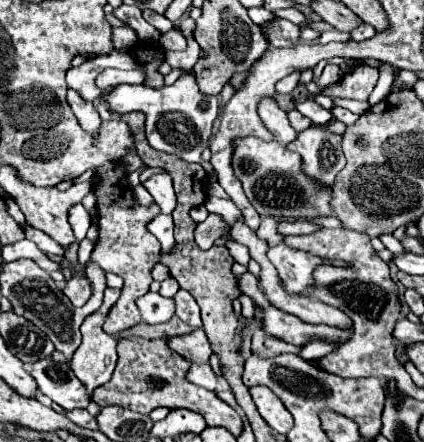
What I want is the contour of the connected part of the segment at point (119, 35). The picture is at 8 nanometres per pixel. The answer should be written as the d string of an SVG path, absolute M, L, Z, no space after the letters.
M114 29L112 33L112 41L114 41L114 47L120 51L120 49L130 49L136 41L136 33L132 29Z

